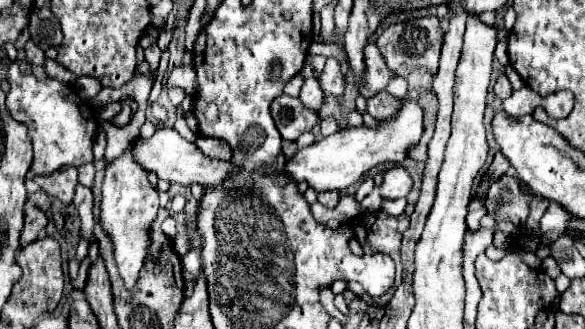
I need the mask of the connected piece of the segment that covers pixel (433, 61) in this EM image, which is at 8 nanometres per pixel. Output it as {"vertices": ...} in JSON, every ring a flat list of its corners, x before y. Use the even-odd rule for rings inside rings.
{"vertices":[[426,16,426,18,402,22,402,24,392,24,376,40,376,46,380,48,380,54,384,56,388,68,408,80,406,98,416,100,422,106,422,110,424,110,424,134,422,134,420,142,414,144,408,150,408,158,412,158,416,162,424,162,426,160,426,148,428,148,428,142,430,142,432,132,434,132,438,102,436,102,436,94,432,94,432,80,436,76,436,70,438,70,442,36,444,36,444,32,440,30,438,18,436,16]]}

